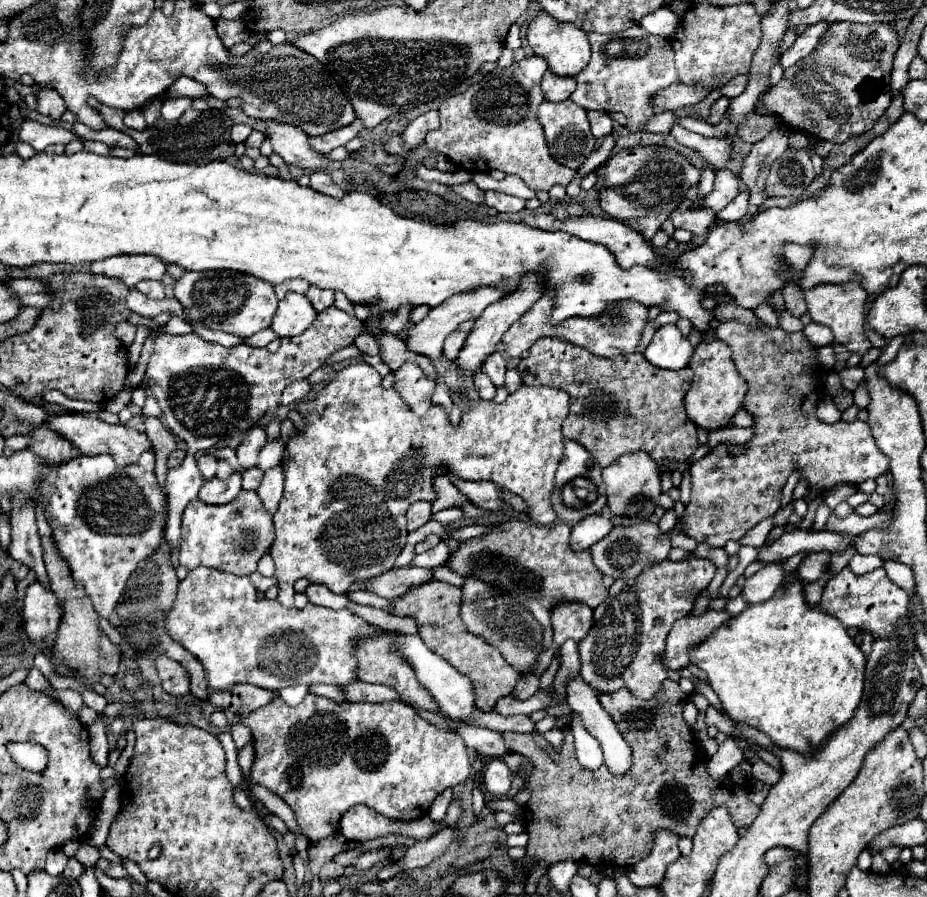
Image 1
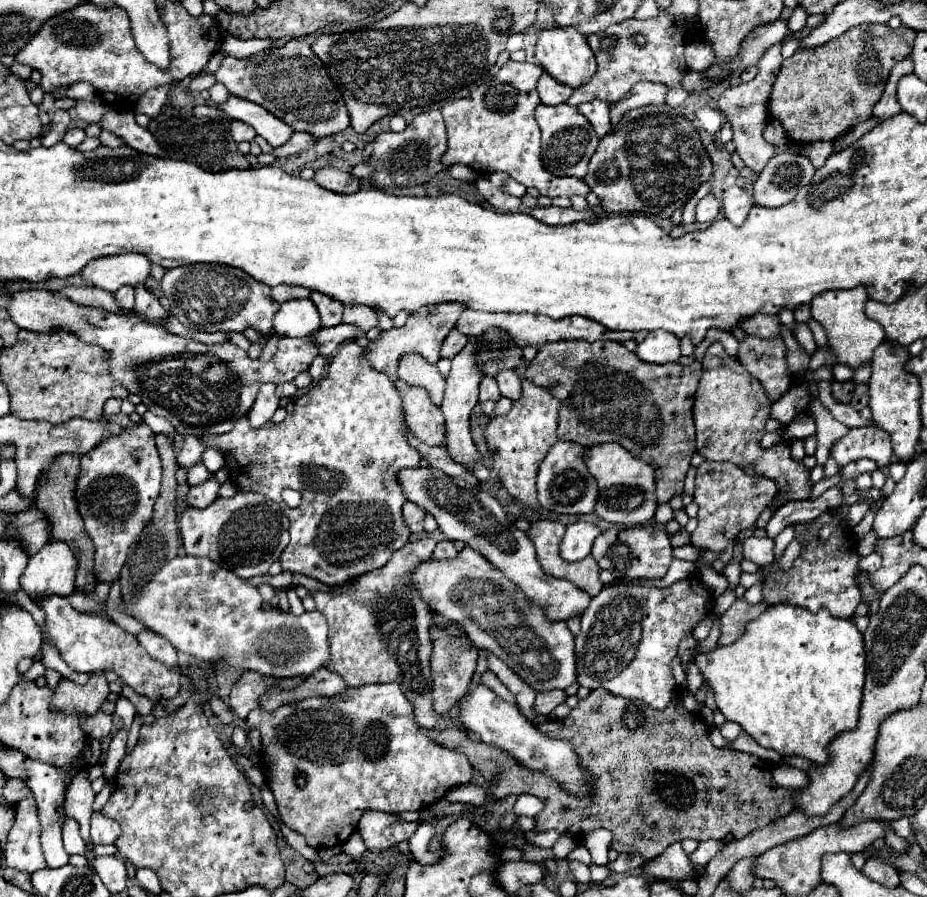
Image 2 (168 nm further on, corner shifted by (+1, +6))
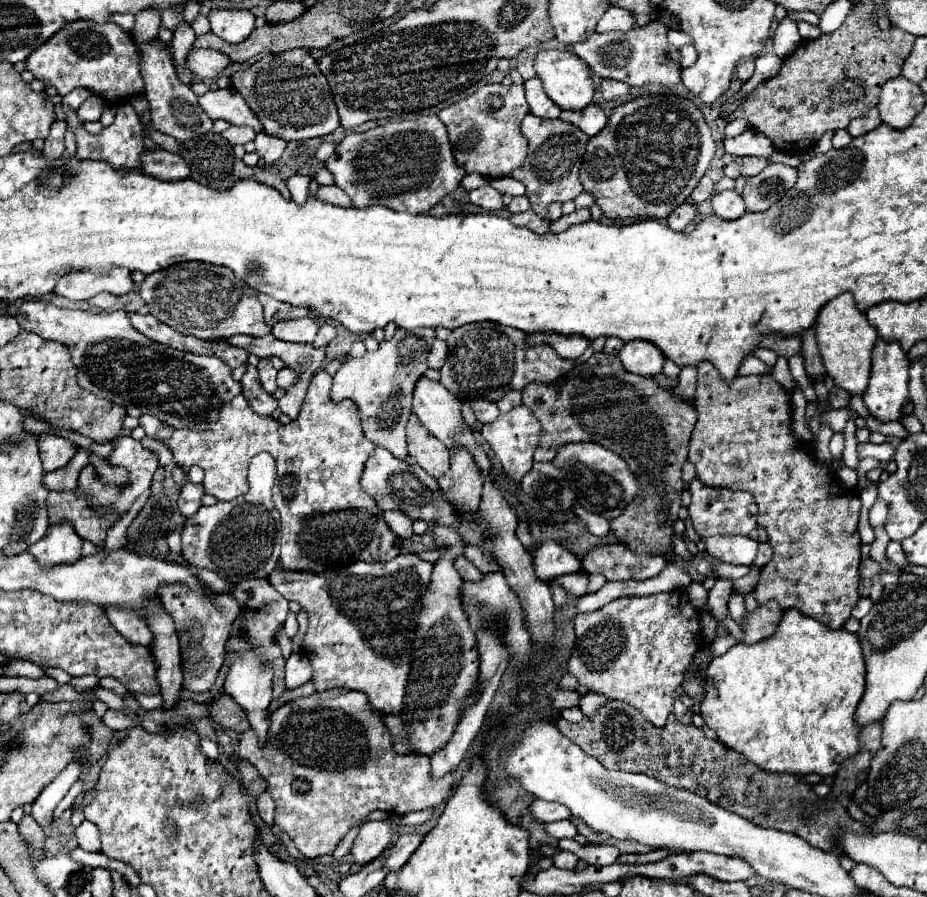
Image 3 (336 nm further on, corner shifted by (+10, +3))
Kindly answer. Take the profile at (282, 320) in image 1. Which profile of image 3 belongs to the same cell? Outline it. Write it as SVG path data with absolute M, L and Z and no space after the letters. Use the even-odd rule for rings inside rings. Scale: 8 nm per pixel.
M314 317L294 319L294 321L280 321L272 327L272 335L280 341L292 341L292 343L312 343L316 333L320 329L320 323Z

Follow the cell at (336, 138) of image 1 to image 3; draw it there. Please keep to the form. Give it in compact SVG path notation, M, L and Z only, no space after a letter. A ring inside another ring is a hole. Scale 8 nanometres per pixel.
M258 133L254 143L256 143L256 153L266 161L266 165L272 165L274 161L278 161L282 151L286 149L286 141L284 139L270 137L266 133Z

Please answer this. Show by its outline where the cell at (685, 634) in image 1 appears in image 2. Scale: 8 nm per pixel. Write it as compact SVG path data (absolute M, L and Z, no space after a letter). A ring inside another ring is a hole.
M735 600L735 604L721 616L721 636L717 640L717 646L727 646L731 644L735 638L739 638L739 634L743 634L743 626L757 618L769 604L761 602L761 604L747 604L745 600Z

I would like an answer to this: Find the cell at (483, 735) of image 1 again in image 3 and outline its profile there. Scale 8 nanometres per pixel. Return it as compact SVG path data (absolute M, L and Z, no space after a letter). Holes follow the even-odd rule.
M402 553L388 563L356 561L344 569L326 573L286 571L280 563L268 581L288 601L296 601L308 613L304 655L314 667L316 691L332 687L356 689L370 697L370 705L382 713L400 715L404 687L410 673L410 649L418 625L418 609L432 563L414 553Z

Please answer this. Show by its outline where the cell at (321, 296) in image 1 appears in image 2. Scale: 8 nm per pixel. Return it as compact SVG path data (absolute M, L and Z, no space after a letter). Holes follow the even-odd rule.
M311 292L311 300L315 302L319 314L321 314L321 326L329 328L329 326L337 326L341 324L341 314L343 314L343 306L339 300L329 298L327 294L319 294L319 292Z

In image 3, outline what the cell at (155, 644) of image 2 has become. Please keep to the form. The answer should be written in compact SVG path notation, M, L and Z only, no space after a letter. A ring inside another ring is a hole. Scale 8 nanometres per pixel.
M110 605L110 607L106 607L104 611L106 611L110 623L116 627L116 631L118 631L120 635L124 635L130 643L150 647L150 643L152 643L152 633L150 633L148 625L144 623L144 619L138 617L132 609Z

